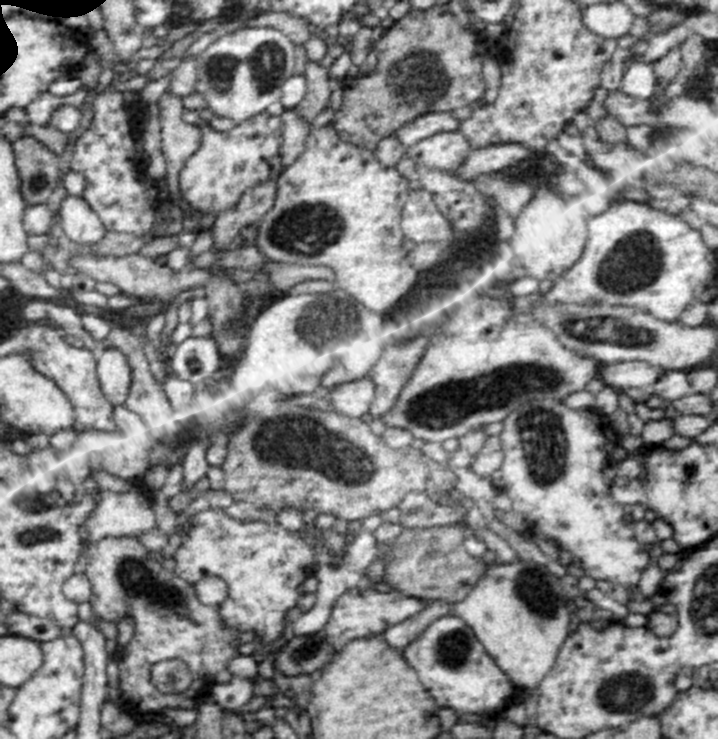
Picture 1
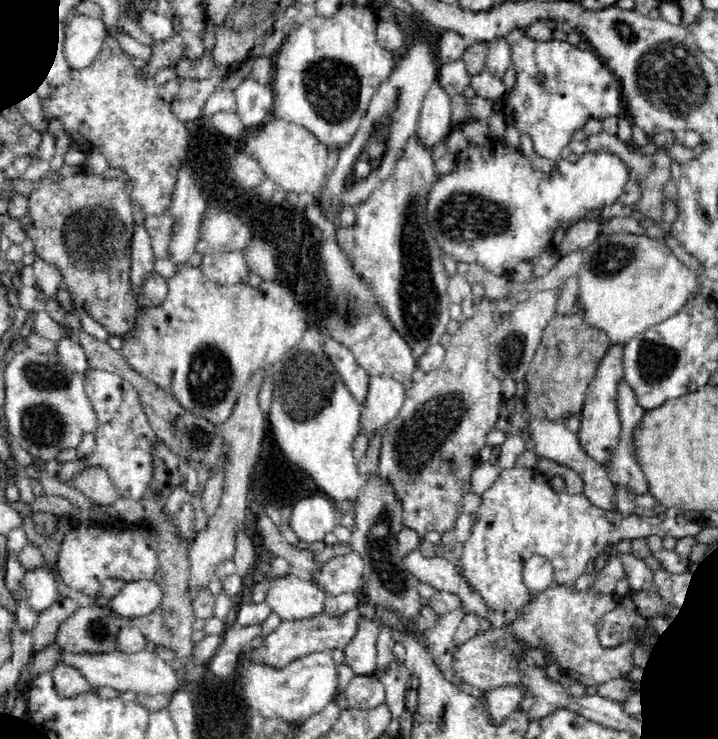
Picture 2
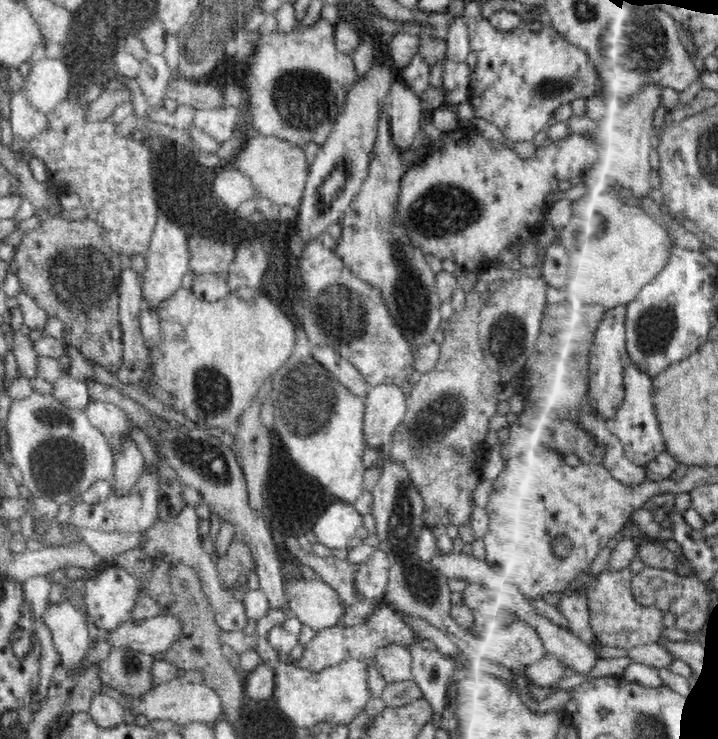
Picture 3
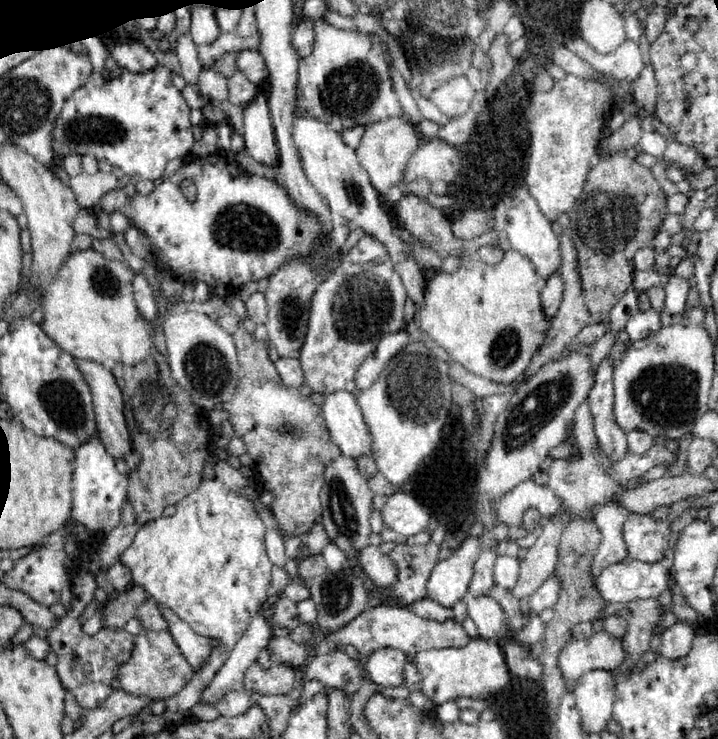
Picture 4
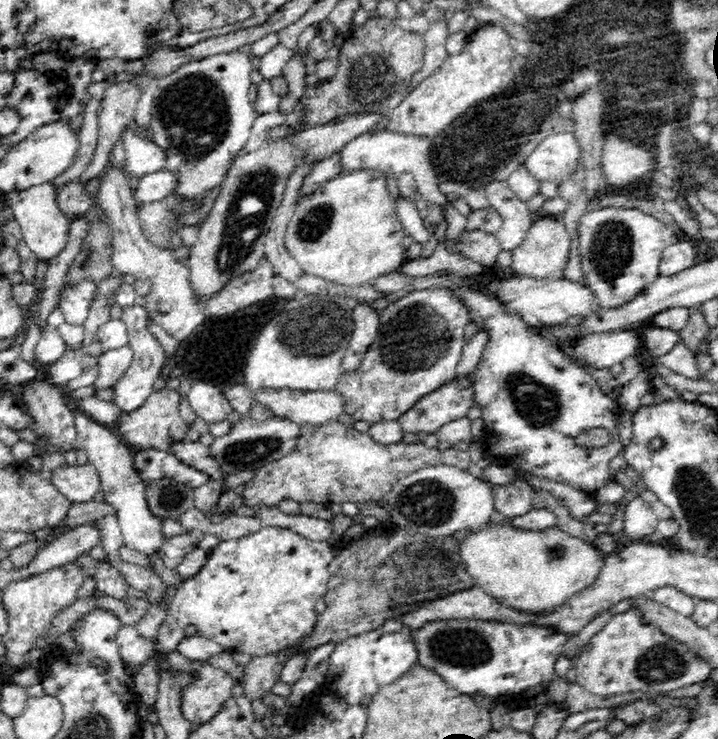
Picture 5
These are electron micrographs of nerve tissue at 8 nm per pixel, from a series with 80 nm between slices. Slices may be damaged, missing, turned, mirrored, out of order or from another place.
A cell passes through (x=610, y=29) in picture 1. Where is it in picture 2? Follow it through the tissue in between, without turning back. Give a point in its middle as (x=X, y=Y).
(x=85, y=35)

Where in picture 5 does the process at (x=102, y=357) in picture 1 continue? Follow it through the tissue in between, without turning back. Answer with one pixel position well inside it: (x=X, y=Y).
(x=129, y=393)

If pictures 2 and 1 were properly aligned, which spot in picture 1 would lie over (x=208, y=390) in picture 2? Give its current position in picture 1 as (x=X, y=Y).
(x=297, y=230)

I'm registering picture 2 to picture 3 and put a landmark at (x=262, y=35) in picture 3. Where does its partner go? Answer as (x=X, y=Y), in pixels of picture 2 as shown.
(x=303, y=22)

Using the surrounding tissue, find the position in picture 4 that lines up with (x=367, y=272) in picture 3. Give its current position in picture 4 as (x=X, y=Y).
(x=328, y=272)

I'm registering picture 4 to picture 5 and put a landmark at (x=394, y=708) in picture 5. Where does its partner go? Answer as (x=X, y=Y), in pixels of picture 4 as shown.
(x=42, y=498)

